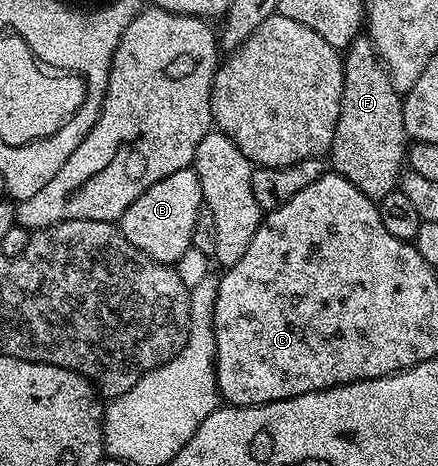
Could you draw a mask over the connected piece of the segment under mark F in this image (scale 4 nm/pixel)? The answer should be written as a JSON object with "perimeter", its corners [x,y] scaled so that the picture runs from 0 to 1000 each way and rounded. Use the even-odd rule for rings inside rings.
{"perimeter":[[[820,82],[799,92],[781,120],[781,217],[776,219],[774,260],[767,262],[763,303],[749,324],[751,358],[772,376],[795,382],[842,429],[865,431],[911,401],[909,376],[922,369],[922,345],[932,335],[932,294],[922,279],[918,242],[920,208],[900,191],[890,157],[863,124],[854,92],[840,82]]]}

